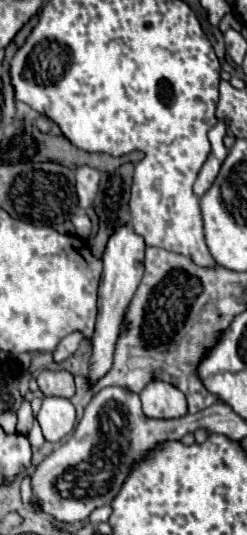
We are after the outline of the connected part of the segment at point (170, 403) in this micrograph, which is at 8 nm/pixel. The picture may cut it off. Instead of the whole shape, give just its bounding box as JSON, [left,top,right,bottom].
[140,379,188,419]

